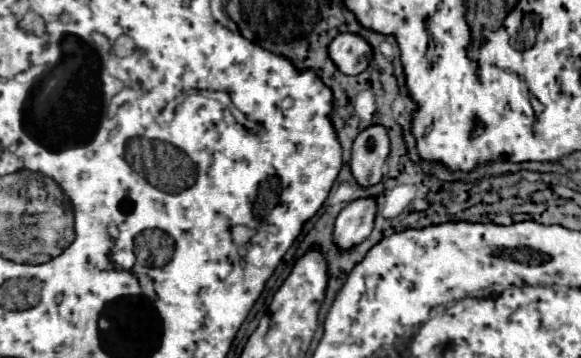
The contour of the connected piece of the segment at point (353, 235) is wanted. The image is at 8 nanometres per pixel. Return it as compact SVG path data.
M358 198L350 202L336 218L334 242L340 248L352 248L366 240L374 228L376 198Z

